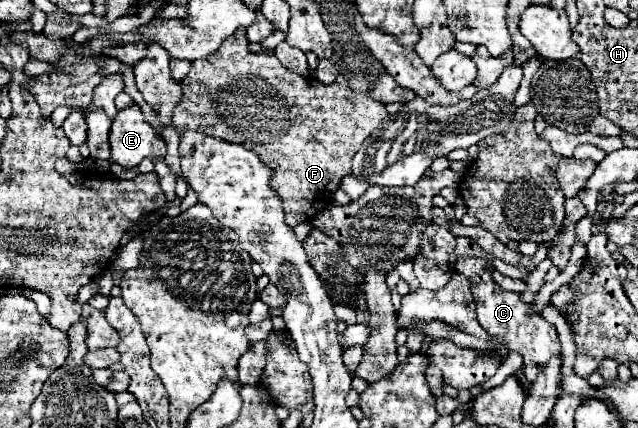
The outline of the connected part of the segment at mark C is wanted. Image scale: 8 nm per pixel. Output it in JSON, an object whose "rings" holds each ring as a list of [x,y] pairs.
{"rings":[[[467,257],[457,259],[455,271],[465,275],[471,281],[471,293],[477,303],[477,319],[479,325],[485,327],[487,333],[493,333],[495,337],[501,337],[507,343],[507,349],[517,351],[525,363],[523,363],[523,373],[527,379],[533,383],[537,373],[549,363],[553,355],[561,355],[561,345],[555,333],[555,327],[547,323],[541,315],[535,315],[531,311],[531,305],[525,305],[519,299],[519,293],[511,293],[501,289],[493,279],[483,279],[483,259],[477,257]]]}

